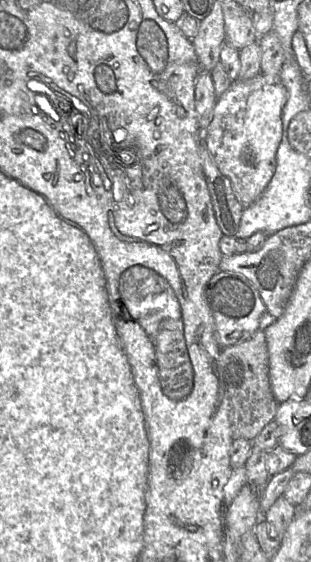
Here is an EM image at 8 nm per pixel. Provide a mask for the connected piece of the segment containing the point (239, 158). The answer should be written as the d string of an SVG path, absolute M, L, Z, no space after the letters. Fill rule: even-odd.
M260 74L249 80L237 78L217 99L212 121L203 132L206 149L219 171L230 180L243 208L260 197L274 175L286 101L287 91L280 82L266 84Z

